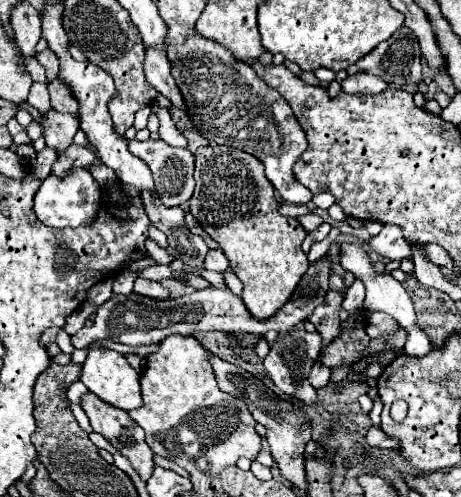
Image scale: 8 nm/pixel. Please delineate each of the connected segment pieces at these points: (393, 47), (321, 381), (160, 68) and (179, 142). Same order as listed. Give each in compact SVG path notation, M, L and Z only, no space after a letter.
M400 27L390 39L378 43L368 55L364 55L360 61L356 61L354 65L350 65L348 75L354 73L370 73L370 75L378 75L382 77L388 85L394 87L402 87L402 85L418 85L420 83L420 75L422 75L422 55L420 55L420 45L416 35L410 35L408 27Z
M316 361L314 367L312 367L312 371L310 371L310 375L308 375L308 381L310 381L310 385L312 385L314 389L324 387L324 385L330 381L330 369Z
M146 47L146 59L144 59L144 75L146 81L166 99L170 99L170 103L174 107L186 109L184 107L184 99L180 95L180 89L176 87L176 81L172 81L170 75L170 63L166 59L166 53L160 47Z
M152 107L152 111L158 115L160 119L160 129L158 129L158 135L160 139L164 139L168 145L174 145L174 147L187 147L188 141L174 125L168 109L160 109L160 107Z

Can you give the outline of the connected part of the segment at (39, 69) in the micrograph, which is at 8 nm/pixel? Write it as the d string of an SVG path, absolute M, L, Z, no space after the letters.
M24 57L24 63L26 63L26 71L30 73L30 77L34 81L44 81L46 75L44 75L44 67L36 61L36 57Z

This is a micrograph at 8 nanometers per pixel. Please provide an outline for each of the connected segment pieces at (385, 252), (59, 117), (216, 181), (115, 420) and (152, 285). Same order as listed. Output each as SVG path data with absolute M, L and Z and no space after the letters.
M394 223L384 225L380 235L370 239L370 245L374 251L378 251L382 257L390 261L400 261L400 259L410 257L410 245L402 237L402 229Z
M50 109L48 113L42 113L40 125L42 125L46 145L58 149L60 153L68 145L72 145L72 137L78 131L78 117L72 113L58 113Z
M224 145L198 147L194 179L196 179L196 189L188 201L190 213L200 223L200 227L220 245L220 249L228 257L232 271L244 285L242 301L248 307L248 311L256 319L268 319L288 301L288 297L292 295L300 277L308 271L310 263L300 249L300 245L306 237L304 227L298 223L298 219L280 215L280 211L278 211L280 203L276 201L274 187L272 187L272 183L268 183L268 179L264 175L264 165L254 155L248 155L240 149L224 147Z
M92 393L82 395L80 407L82 407L84 413L88 415L92 429L94 429L96 433L104 435L116 449L120 449L122 455L132 463L132 467L134 467L134 469L140 473L140 477L146 481L146 479L152 475L152 471L154 471L154 461L152 461L152 455L154 455L154 453L152 453L152 449L144 443L144 431L142 431L142 427L136 425L136 423L132 423L132 419L130 419L130 415L128 415L126 411L120 411L120 409L104 403L102 399L98 399L98 397L92 395Z
M142 277L136 279L136 283L134 283L134 293L144 295L144 297L150 297L150 299L156 299L156 301L170 299L170 291L168 291L166 287L162 287L162 285L156 283L156 281L142 279Z

